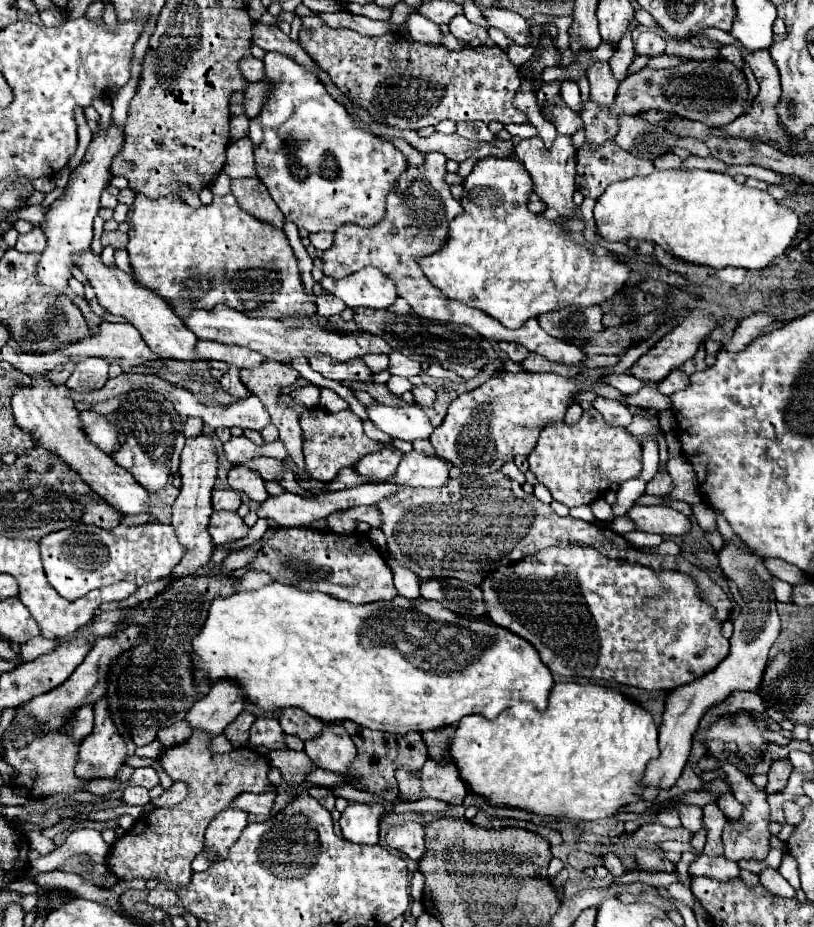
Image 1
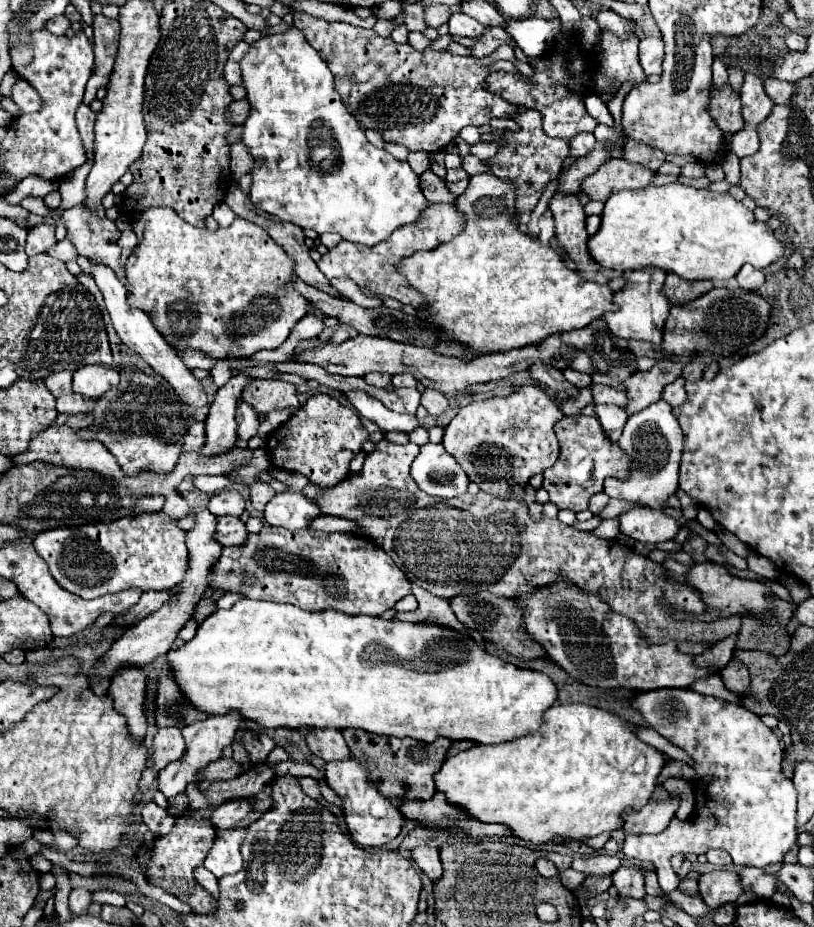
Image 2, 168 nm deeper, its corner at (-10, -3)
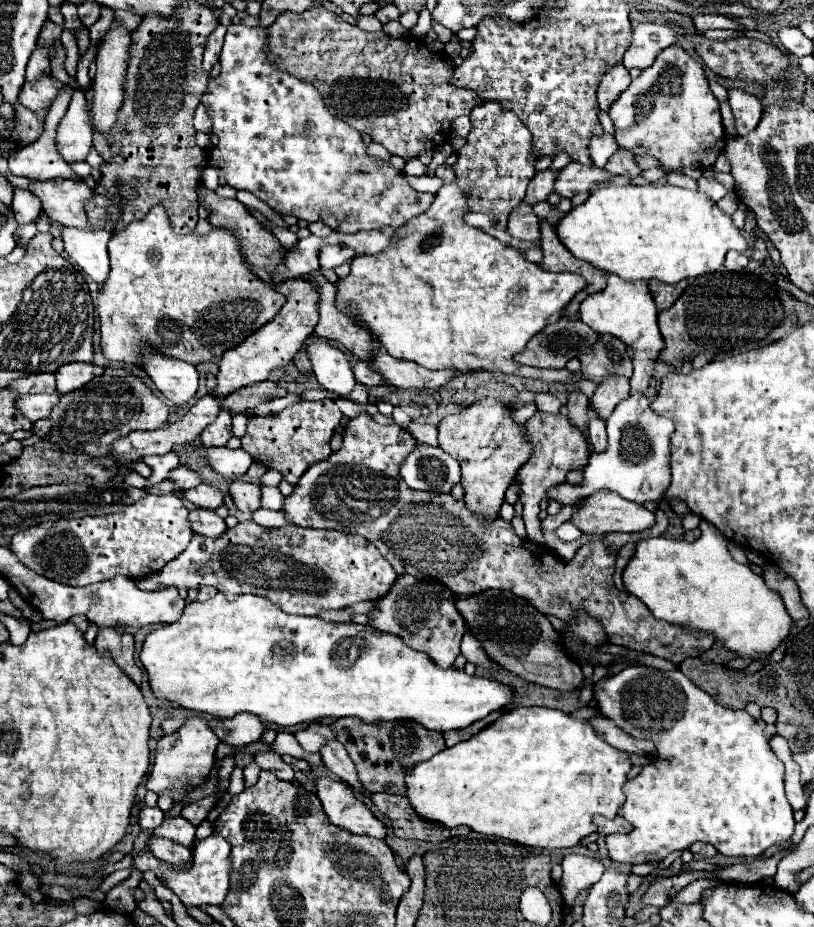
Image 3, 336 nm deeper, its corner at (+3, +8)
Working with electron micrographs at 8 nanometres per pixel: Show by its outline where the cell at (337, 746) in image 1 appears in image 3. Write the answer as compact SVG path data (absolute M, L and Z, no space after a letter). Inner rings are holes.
M321 776L317 780L317 796L323 804L327 820L333 826L345 828L361 836L371 836L379 840L385 838L387 828L369 812L369 808L357 798L351 786L329 776Z

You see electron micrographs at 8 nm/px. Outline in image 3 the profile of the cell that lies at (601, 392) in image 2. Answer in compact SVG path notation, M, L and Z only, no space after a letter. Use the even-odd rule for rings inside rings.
M455 182L443 184L429 210L401 226L395 240L385 250L355 256L351 260L351 272L337 280L337 308L355 318L359 326L367 328L391 356L417 362L429 370L491 370L537 378L543 382L571 382L569 370L521 366L513 360L513 356L525 350L527 342L547 324L561 318L561 310L579 290L585 288L585 278L571 272L553 274L539 268L539 264L527 262L519 250L505 248L497 238L467 226L463 222L465 212L467 196Z

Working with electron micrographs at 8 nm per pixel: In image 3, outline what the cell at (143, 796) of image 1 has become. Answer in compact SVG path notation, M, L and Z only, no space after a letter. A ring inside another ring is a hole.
M143 806L141 808L141 814L139 814L139 826L145 830L145 832L153 832L161 822L163 822L165 814L159 810L159 808L149 808L149 806Z

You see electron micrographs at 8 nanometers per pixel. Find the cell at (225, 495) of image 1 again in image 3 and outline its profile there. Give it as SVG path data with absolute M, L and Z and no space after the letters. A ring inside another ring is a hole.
M197 486L193 490L183 490L181 492L189 502L201 506L201 508L209 508L209 510L215 510L223 504L223 494L213 488L213 486Z

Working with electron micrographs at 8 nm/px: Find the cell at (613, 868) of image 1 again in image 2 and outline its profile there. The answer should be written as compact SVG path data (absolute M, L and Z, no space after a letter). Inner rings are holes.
M620 867L614 875L612 875L614 887L618 891L620 897L634 897L634 899L642 899L644 893L644 873L642 869L636 867Z

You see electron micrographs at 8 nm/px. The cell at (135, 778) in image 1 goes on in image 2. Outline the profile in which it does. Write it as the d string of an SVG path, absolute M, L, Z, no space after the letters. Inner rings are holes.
M228 711L226 715L210 715L204 721L194 721L182 729L184 741L186 741L186 753L182 759L168 763L160 773L158 773L158 789L166 797L174 797L178 793L184 793L188 783L196 781L196 773L204 769L208 763L220 759L220 753L224 747L228 747L234 739L234 733L240 729L244 723L244 717L240 711Z

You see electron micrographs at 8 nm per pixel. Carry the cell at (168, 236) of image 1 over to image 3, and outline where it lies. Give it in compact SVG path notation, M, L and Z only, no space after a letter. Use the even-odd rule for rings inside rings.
M153 206L143 220L133 222L123 232L111 236L109 258L111 272L105 284L99 286L97 310L101 320L101 350L111 362L141 366L141 342L153 344L163 356L173 356L195 366L213 358L219 362L223 352L239 346L255 330L271 322L285 304L283 294L251 274L239 252L237 238L231 232L213 228L207 236L179 236L173 232L161 206Z

